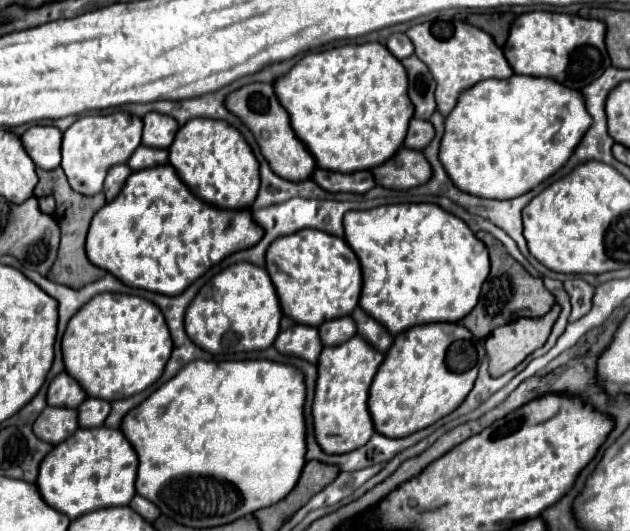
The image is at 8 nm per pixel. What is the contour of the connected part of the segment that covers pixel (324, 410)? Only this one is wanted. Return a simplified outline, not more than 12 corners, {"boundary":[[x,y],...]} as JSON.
{"boundary":[[354,336],[318,358],[314,436],[346,454],[374,434],[384,354]]}

